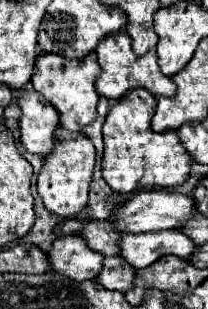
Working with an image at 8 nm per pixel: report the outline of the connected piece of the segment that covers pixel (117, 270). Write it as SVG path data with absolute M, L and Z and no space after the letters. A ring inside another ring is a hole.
M120 256L104 258L102 272L100 272L100 276L98 276L96 282L100 282L108 290L126 292L126 290L132 288L134 268L130 268L130 264L126 264L126 260L122 260Z

